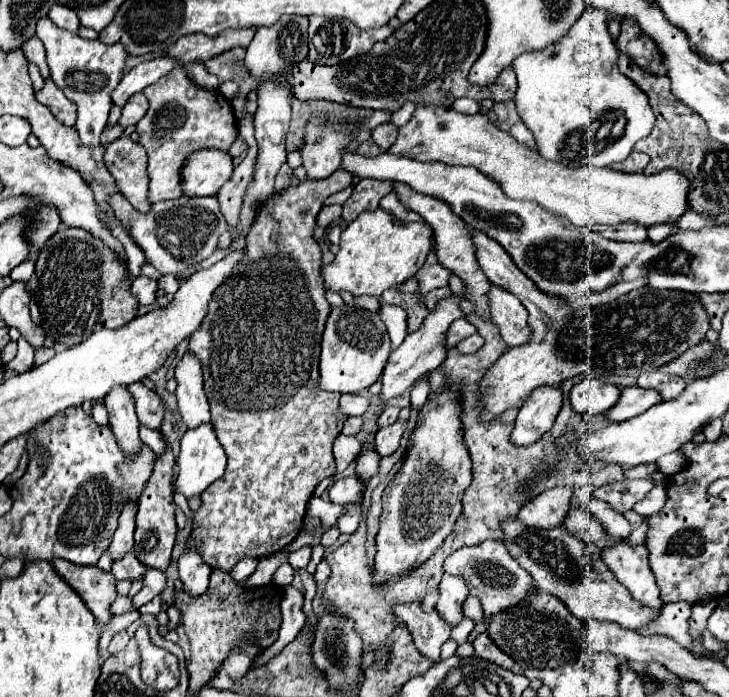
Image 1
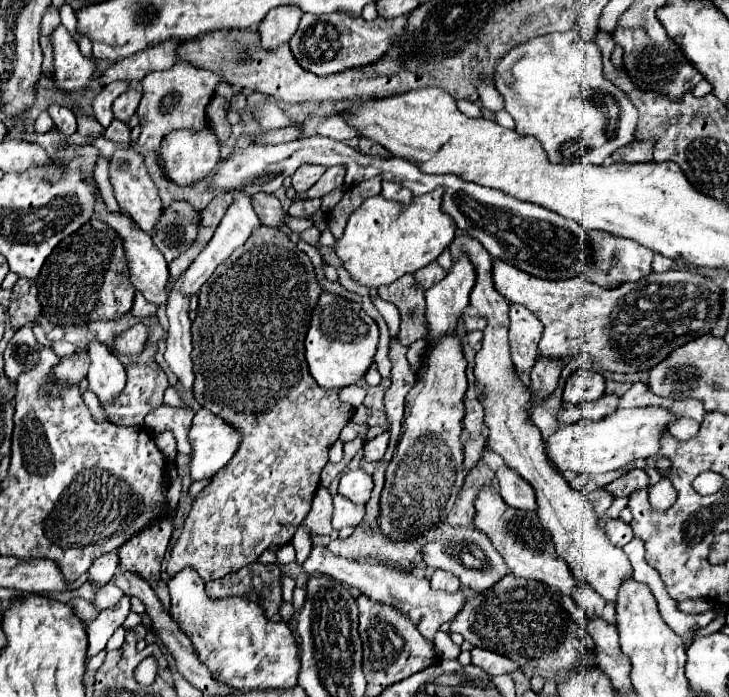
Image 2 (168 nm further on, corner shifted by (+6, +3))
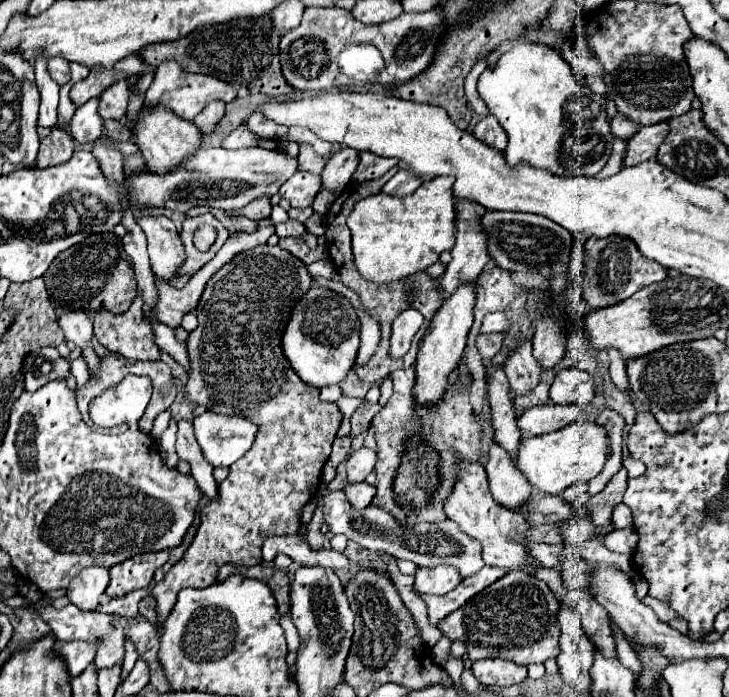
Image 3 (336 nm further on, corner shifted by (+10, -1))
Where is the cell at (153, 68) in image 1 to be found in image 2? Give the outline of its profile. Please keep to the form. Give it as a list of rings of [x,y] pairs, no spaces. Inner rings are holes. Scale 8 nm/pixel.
[[[114,81],[110,85],[106,85],[94,99],[92,107],[94,107],[94,117],[102,123],[102,127],[108,127],[110,121],[114,119],[112,117],[112,103],[116,97],[120,97],[126,89],[130,87],[130,81]]]

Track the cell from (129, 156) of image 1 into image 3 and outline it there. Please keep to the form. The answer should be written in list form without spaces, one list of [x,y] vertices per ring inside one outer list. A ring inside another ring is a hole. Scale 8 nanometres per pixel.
[[[138,215],[136,221],[148,237],[148,253],[154,275],[164,283],[170,283],[178,277],[178,269],[186,261],[184,245],[174,223],[166,217],[154,215]]]

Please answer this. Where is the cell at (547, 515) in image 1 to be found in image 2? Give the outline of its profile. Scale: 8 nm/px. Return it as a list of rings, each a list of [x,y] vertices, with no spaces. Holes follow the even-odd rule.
[[[500,467],[496,475],[500,483],[500,495],[510,507],[536,511],[536,493],[530,483],[526,483],[516,471],[510,471],[508,467]]]

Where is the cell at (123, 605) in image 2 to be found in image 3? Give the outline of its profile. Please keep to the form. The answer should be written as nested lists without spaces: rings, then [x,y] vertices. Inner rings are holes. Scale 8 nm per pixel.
[[[82,641],[60,643],[54,649],[54,655],[58,655],[66,663],[68,675],[76,677],[94,661],[94,647],[90,647],[90,643],[82,643]]]

